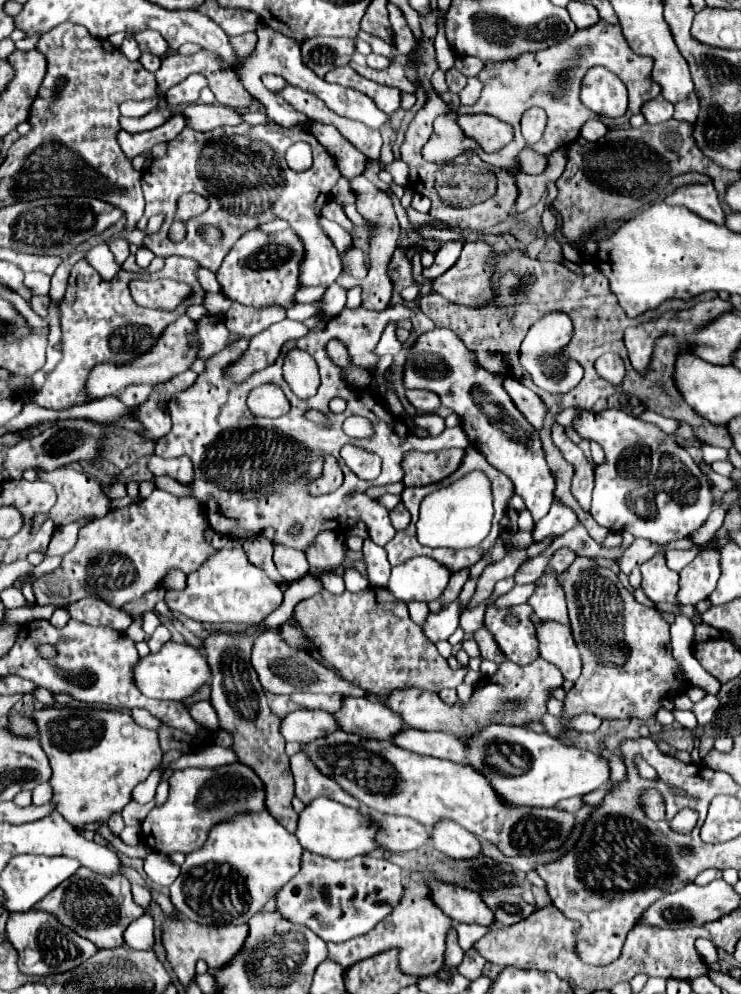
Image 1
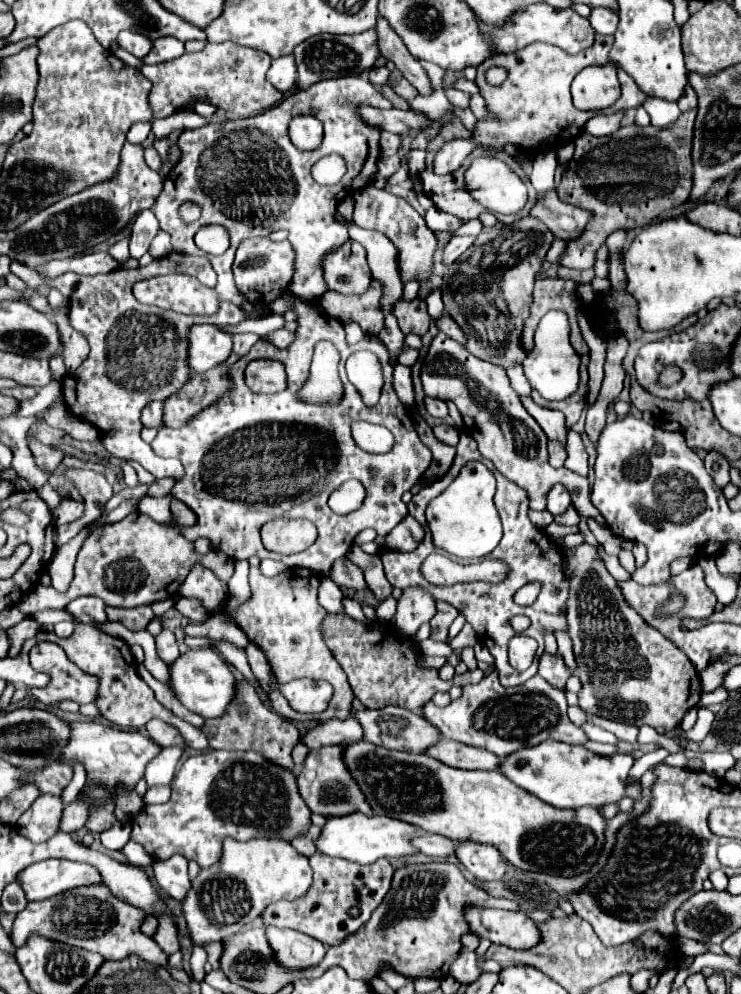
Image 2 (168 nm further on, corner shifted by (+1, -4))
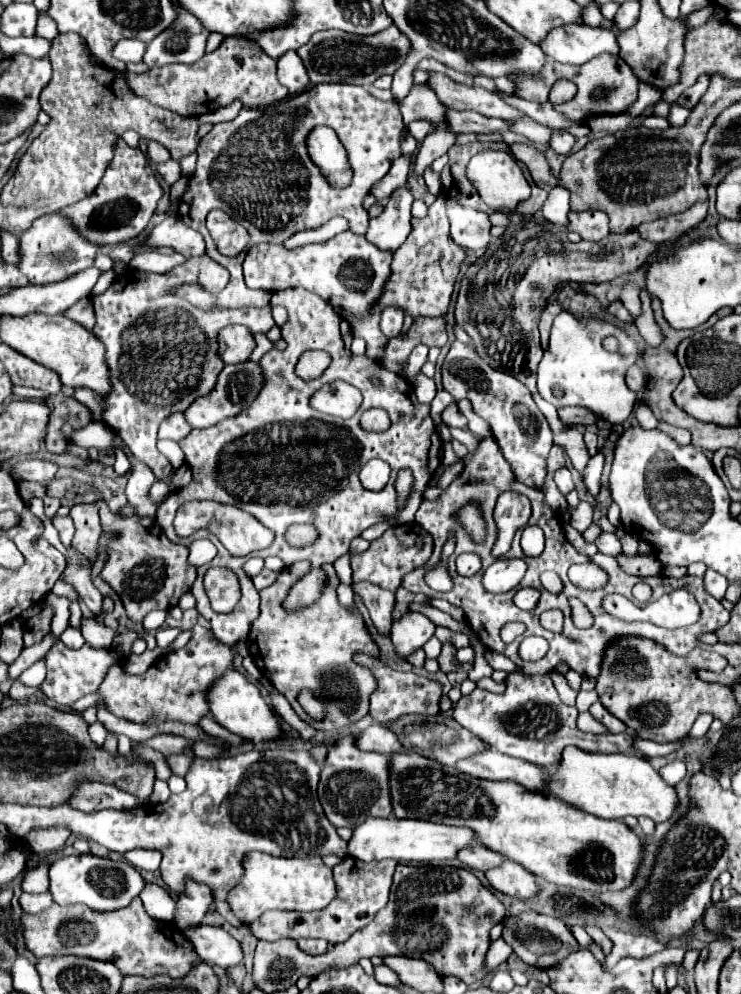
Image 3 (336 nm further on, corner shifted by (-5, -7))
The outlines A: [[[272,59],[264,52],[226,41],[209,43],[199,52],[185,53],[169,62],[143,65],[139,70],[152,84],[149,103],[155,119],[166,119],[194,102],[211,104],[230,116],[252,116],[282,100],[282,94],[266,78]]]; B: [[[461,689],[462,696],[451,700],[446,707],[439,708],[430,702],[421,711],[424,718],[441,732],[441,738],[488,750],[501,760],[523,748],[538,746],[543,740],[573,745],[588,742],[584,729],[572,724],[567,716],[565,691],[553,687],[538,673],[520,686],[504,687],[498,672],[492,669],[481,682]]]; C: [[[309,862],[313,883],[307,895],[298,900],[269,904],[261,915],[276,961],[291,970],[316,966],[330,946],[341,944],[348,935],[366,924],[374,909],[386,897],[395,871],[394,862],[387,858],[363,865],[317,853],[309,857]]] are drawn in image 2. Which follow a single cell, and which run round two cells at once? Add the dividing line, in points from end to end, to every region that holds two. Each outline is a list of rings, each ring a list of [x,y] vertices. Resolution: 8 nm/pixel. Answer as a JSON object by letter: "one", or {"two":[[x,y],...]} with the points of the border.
{"A":"one","B":"one","C":{"two":[[266,927],[296,929],[301,933],[319,939],[328,947]]}}

